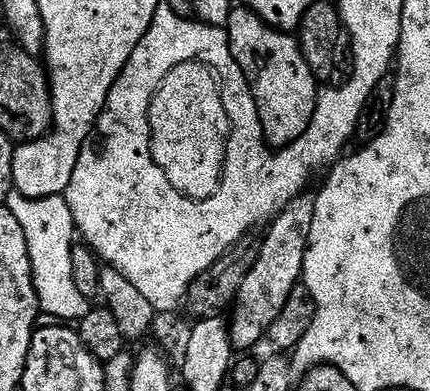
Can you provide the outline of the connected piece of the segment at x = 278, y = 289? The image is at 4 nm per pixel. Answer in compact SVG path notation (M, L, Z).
M312 193L300 194L285 206L264 231L266 234L261 238L259 260L255 260L255 268L251 268L247 280L243 280L243 288L239 288L237 300L231 307L233 319L230 317L227 322L234 351L249 352L252 346L266 341L271 324L275 324L279 312L283 312L287 304L287 296L291 296L291 292L302 281L316 203Z

